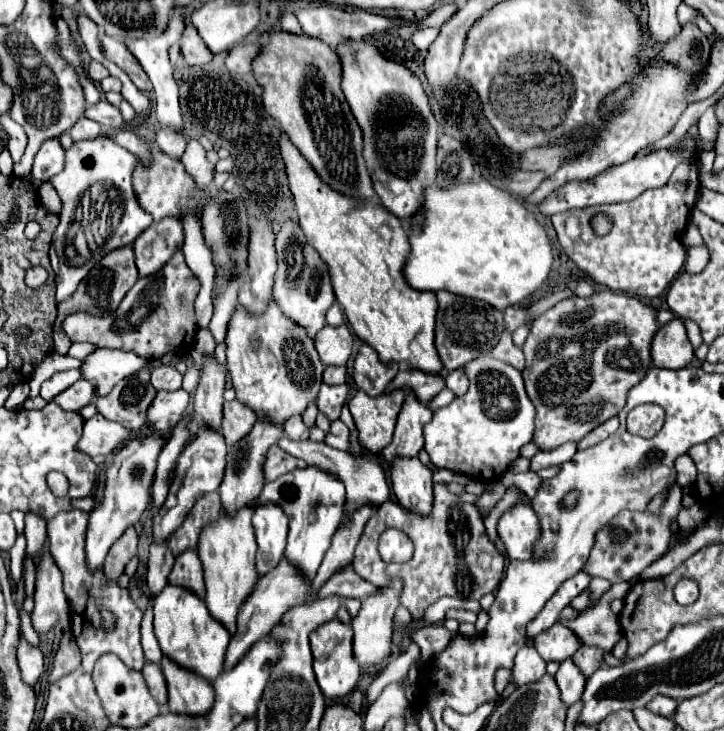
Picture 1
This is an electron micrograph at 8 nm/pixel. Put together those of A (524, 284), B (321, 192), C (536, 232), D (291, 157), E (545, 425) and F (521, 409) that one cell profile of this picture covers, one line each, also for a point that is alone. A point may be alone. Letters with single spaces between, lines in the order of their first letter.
A C
B D
E
F

